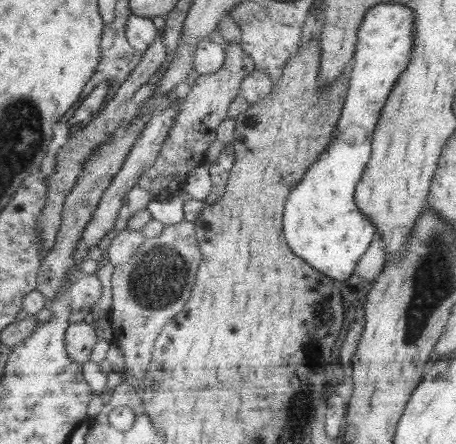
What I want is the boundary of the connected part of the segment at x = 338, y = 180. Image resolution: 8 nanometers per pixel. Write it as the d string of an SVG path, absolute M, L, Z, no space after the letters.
M381 2L365 12L357 29L359 41L354 51L348 94L331 145L287 196L283 235L290 250L332 279L349 279L377 234L376 227L355 203L355 188L370 160L373 132L380 113L398 77L410 63L414 37L415 16L406 5Z

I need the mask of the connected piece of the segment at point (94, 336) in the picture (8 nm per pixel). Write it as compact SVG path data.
M93 319L70 326L67 333L67 348L70 356L80 364L91 360L94 349L100 341L99 329Z

